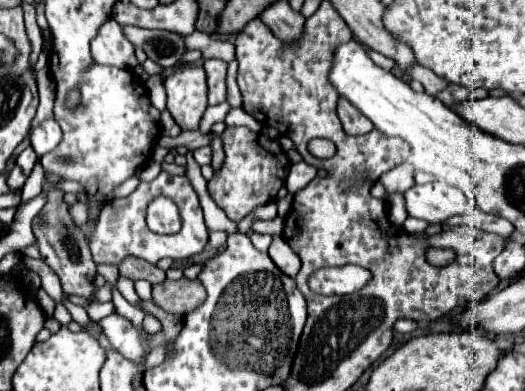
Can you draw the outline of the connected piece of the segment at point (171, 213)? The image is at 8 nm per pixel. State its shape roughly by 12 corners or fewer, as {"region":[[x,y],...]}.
{"region":[[167,196],[147,208],[147,226],[157,234],[177,234],[181,214]]}

